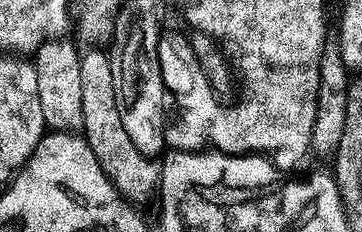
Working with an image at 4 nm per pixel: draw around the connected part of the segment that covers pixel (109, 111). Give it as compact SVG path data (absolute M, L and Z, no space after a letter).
M87 50L80 55L79 61L81 62L81 114L83 115L83 131L81 133L84 140L87 141L89 150L93 150L93 155L97 157L97 162L101 162L101 170L105 170L105 174L115 183L115 188L123 195L124 200L131 201L132 205L143 206L143 203L150 198L151 195L156 195L157 189L161 184L161 164L158 159L141 154L141 150L137 150L137 146L133 146L133 142L129 138L129 133L126 132L125 126L121 122L121 114L119 113L119 94L117 91L117 68L111 60L106 56L106 51L103 50Z

